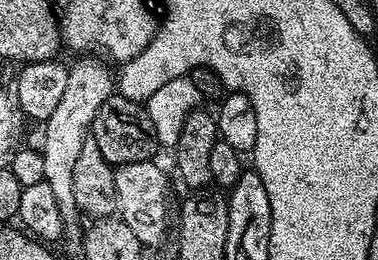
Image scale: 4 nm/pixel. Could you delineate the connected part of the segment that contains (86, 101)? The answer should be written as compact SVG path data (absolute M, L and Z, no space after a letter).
M81 56L77 63L68 67L67 88L56 105L55 112L43 122L45 128L45 143L39 146L43 158L44 182L51 184L51 192L59 204L59 216L63 216L65 225L64 241L73 244L80 243L83 237L83 215L75 204L75 163L79 160L79 151L83 149L85 139L90 137L90 130L96 113L103 102L115 93L115 78L109 75L106 63L100 57Z

